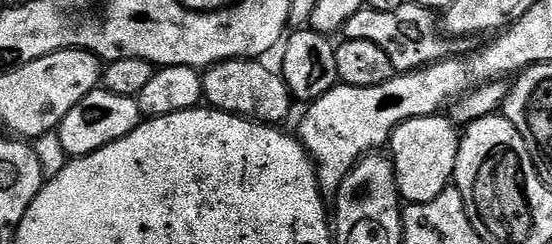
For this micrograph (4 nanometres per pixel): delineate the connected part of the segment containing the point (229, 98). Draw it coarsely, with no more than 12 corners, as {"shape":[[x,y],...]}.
{"shape":[[260,59],[203,76],[208,107],[284,125],[289,87]]}

